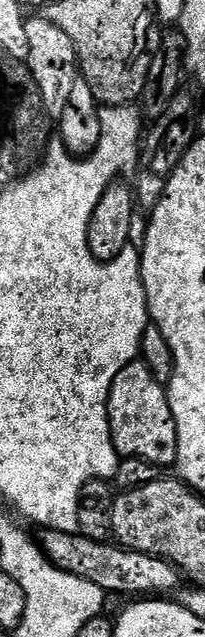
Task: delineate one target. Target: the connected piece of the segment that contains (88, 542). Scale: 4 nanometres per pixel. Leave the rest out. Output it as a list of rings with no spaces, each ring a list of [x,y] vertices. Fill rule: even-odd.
[[[47,528],[41,533],[40,545],[43,555],[47,557],[60,570],[67,571],[79,578],[87,579],[98,586],[104,593],[114,596],[130,596],[126,598],[144,598],[149,594],[170,594],[179,587],[180,573],[175,564],[169,564],[160,556],[149,556],[131,548],[124,548],[117,542],[106,540],[93,540],[82,535],[81,532],[57,532],[55,528]]]

